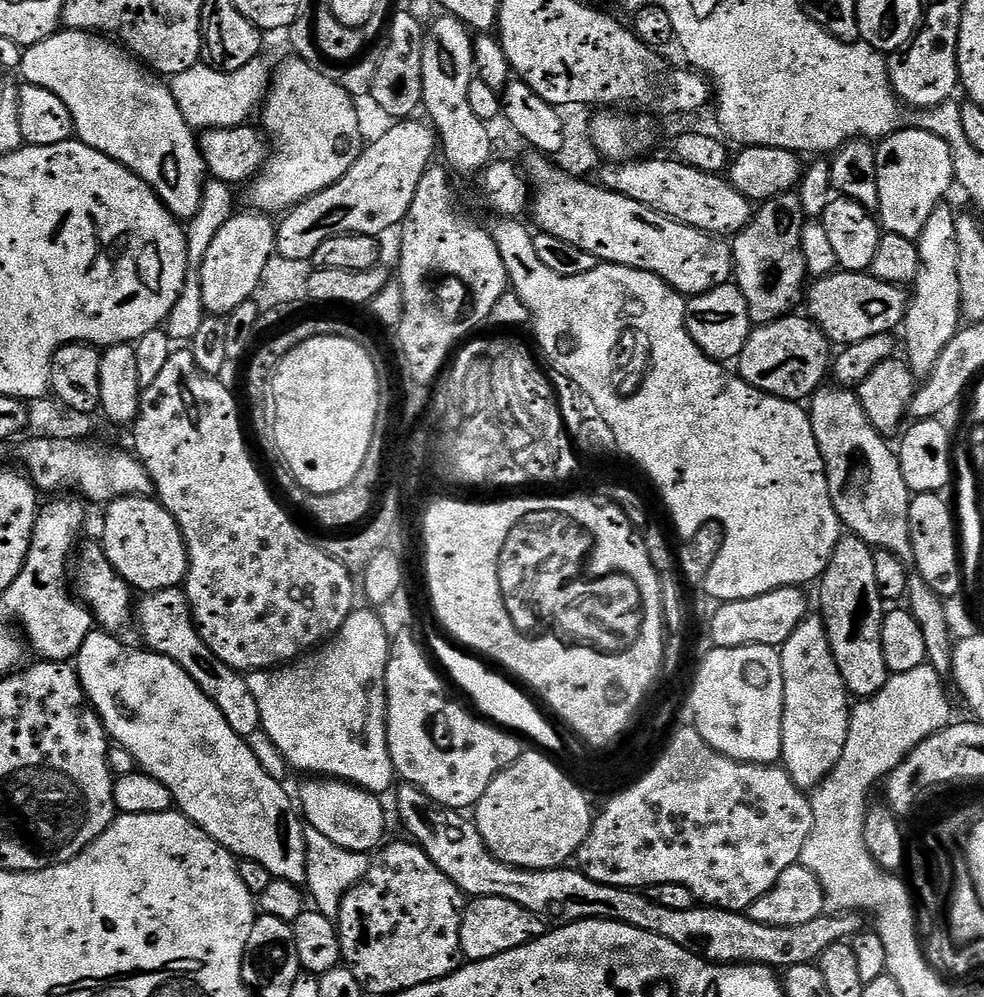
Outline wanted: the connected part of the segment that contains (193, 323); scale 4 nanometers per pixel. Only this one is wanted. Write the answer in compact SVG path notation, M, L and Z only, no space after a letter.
M209 179L204 186L202 202L198 206L198 214L193 220L187 221L188 266L192 271L189 271L186 282L182 286L182 294L178 294L178 302L174 302L174 310L170 310L166 321L168 337L174 342L180 342L180 340L184 340L184 342L192 341L194 334L198 334L198 329L202 327L206 313L202 302L200 274L196 270L202 266L202 258L206 258L206 250L210 250L210 242L214 242L214 234L218 234L218 230L222 230L224 223L234 215L232 192L233 189L226 182Z

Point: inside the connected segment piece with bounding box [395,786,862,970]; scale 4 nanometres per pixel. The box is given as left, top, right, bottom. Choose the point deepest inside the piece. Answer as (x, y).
(452, 842)

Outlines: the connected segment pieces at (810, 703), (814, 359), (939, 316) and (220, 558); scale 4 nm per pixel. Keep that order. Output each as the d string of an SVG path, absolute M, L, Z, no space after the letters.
M809 614L779 649L784 679L782 764L800 788L815 790L842 758L848 733L850 693L834 662L823 619Z
M789 314L769 324L753 327L738 357L738 374L750 386L766 394L783 400L804 402L825 383L829 375L830 341L807 315L796 315Z
M947 203L940 204L926 221L926 230L922 230L916 241L918 250L918 274L910 292L908 309L904 315L902 333L902 352L910 370L917 378L926 378L938 366L942 350L954 338L962 327L960 302L962 290L958 290L958 226L957 213L948 209Z
M174 350L167 360L166 366L158 374L158 378L149 388L140 393L140 415L137 416L134 425L132 440L136 443L134 455L137 460L144 463L144 469L150 474L155 499L160 501L174 518L174 522L180 528L184 539L184 545L188 548L188 573L183 582L183 589L188 596L188 604L192 607L192 620L196 623L198 634L210 650L226 666L230 666L235 672L262 672L269 668L278 668L295 661L297 658L313 651L317 646L325 643L329 638L336 635L337 630L346 622L354 605L358 600L358 584L354 581L353 573L346 570L334 559L327 556L319 543L311 544L306 537L300 533L300 528L284 513L284 508L272 497L266 481L260 477L252 456L248 453L248 444L244 441L244 428L240 425L240 408L232 404L232 392L215 376L207 376L194 362L194 354L191 350Z

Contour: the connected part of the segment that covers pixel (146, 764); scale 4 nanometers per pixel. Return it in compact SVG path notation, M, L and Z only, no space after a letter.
M93 630L86 638L86 642L82 642L82 650L74 661L76 673L80 676L80 684L87 694L89 702L92 703L92 709L100 715L100 720L108 732L109 741L115 747L130 750L130 758L134 758L137 769L145 772L150 778L158 778L158 782L162 782L162 786L166 786L166 790L170 790L172 803L182 813L183 819L196 823L196 826L204 831L204 835L219 844L223 851L231 852L240 860L262 862L262 866L266 866L266 870L270 870L270 874L275 879L304 886L307 882L305 825L302 823L301 813L298 811L293 797L291 800L287 790L283 788L285 785L281 781L270 778L270 774L266 774L266 770L262 770L258 758L254 758L254 750L250 750L247 739L234 734L234 730L230 730L230 722L226 722L226 718L222 718L222 710L218 710L218 706L214 706L214 702L210 702L210 698L206 698L206 694L198 686L198 682L194 682L194 678L190 678L190 674L186 674L186 670L182 670L182 666L178 666L176 660L166 658L144 646L131 648L130 645L123 644L120 639L119 635L111 632Z

